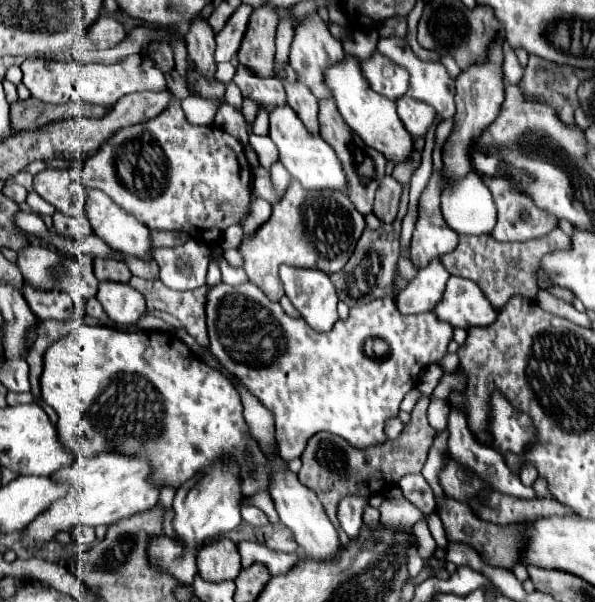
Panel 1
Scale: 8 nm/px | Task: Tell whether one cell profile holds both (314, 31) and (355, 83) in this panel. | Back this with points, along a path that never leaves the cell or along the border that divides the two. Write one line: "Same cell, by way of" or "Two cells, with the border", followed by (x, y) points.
Two cells, with the border (333, 97), (332, 90), (326, 83), (324, 73), (330, 67), (336, 65), (336, 63), (344, 62), (347, 55)

